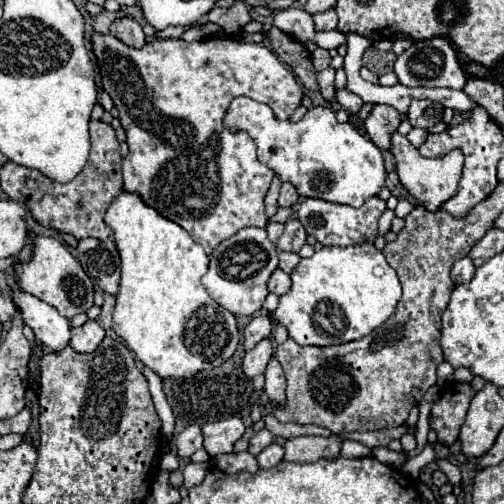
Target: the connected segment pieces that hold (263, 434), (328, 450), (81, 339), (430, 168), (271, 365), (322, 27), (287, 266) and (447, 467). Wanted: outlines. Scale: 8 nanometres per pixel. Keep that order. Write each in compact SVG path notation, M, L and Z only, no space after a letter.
M262 429L258 431L252 439L250 439L250 447L248 447L248 453L252 455L258 455L262 449L266 449L270 443L274 443L274 435L268 431L268 429Z
M292 437L284 445L284 461L314 463L318 459L336 459L340 455L338 437Z
M90 319L82 327L72 329L70 347L80 353L92 353L102 339L104 339L104 329L98 325L98 321Z
M398 131L392 133L392 155L396 157L396 169L400 175L402 185L418 199L418 203L422 203L428 211L436 211L448 197L452 197L452 193L456 193L458 189L458 181L460 181L460 173L462 173L462 163L464 157L458 149L450 151L448 155L444 155L442 159L426 159L420 157L418 149Z
M272 357L268 361L266 367L266 385L264 385L264 393L268 395L268 401L276 403L276 405L284 405L284 397L286 397L286 379L284 379L284 371L278 363L276 357Z
M330 9L328 13L314 15L314 23L316 23L316 31L332 31L332 29L336 29L336 25L338 25L336 11Z
M278 251L278 259L280 259L280 269L286 273L290 273L300 261L298 253L286 253L286 251Z
M438 459L436 463L438 463L438 467L440 467L440 469L446 473L448 481L450 481L452 485L460 485L460 483L462 483L462 477L460 477L460 469L458 469L454 463L450 463L448 459Z

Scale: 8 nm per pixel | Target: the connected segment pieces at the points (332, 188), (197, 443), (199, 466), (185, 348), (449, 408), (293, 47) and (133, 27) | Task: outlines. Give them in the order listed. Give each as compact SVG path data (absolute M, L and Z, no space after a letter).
M242 95L228 105L224 125L230 131L246 131L258 147L260 163L270 167L282 183L292 183L300 197L362 207L366 199L378 195L384 187L382 151L350 123L338 123L330 107L312 107L298 123L278 121L266 103Z
M190 425L186 427L178 437L176 437L176 449L178 455L188 459L194 451L198 451L202 447L202 429L200 425Z
M188 463L184 467L184 487L190 489L190 487L200 485L200 481L204 481L206 473L208 473L208 463Z
M118 193L108 205L104 221L114 231L122 271L112 327L136 357L162 379L188 379L200 369L212 369L230 359L240 341L238 323L200 283L208 271L204 249L178 223L146 205L138 193Z
M450 383L446 385L442 397L434 403L430 411L430 427L438 433L438 441L452 445L458 439L458 431L466 419L474 391L470 383Z
M272 27L264 33L264 37L272 43L272 49L276 51L276 55L286 63L290 65L290 69L294 71L294 75L302 81L302 85L310 91L316 91L318 85L316 85L316 71L314 71L314 65L312 65L312 55L310 51L300 43L296 41L294 37L290 37L288 33Z
M124 17L124 19L116 19L112 25L110 25L110 33L120 39L122 43L130 45L130 47L136 47L140 49L144 43L146 43L146 37L142 33L142 27L130 19L130 17Z

